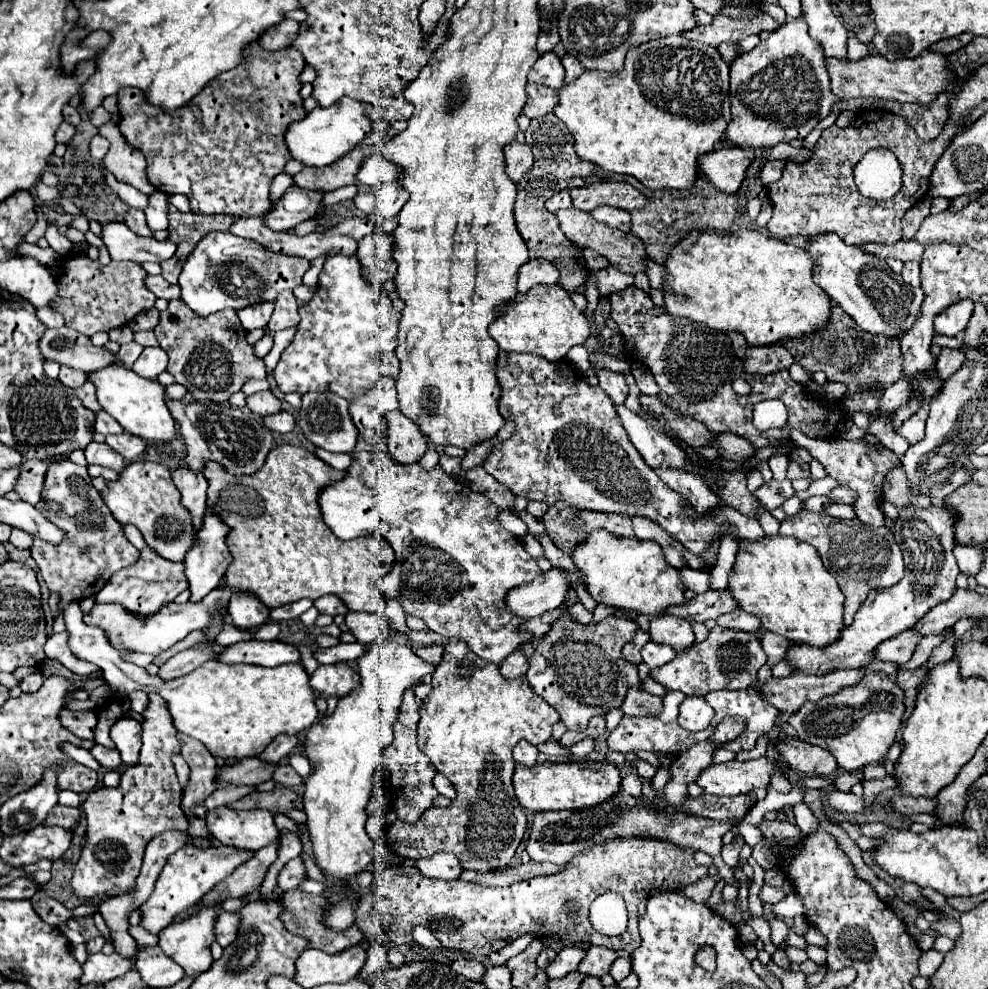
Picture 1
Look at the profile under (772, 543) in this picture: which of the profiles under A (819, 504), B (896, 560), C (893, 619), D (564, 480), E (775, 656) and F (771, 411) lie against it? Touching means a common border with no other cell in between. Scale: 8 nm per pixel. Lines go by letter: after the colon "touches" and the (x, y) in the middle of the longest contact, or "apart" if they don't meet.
A: apart
B: touches (825, 569)
C: touches (820, 647)
D: touches (753, 540)
E: touches (780, 635)
F: apart

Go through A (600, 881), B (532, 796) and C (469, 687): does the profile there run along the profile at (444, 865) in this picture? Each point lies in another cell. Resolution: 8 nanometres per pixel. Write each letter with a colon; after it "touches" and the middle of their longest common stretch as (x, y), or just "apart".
A: touches (430, 877)
B: apart
C: touches (442, 851)

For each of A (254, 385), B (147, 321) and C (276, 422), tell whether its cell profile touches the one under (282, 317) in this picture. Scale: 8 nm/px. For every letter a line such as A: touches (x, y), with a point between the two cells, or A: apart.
A: apart
B: apart
C: apart

